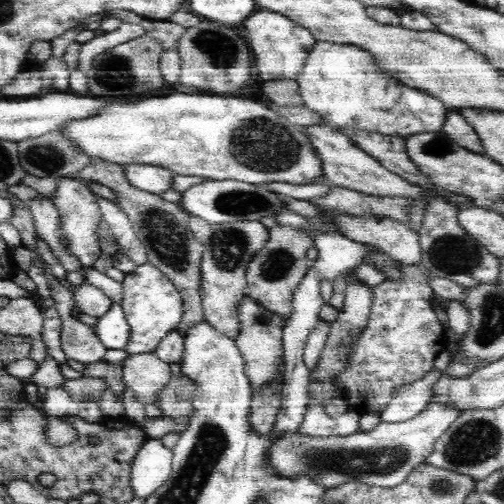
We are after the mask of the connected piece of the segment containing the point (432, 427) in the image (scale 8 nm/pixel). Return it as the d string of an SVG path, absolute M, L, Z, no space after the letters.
M434 399L423 412L402 422L384 422L370 434L353 433L352 436L300 437L300 428L292 434L276 438L270 446L271 467L282 478L307 475L324 488L336 488L345 482L358 480L370 486L392 487L402 485L406 477L432 454L433 446L460 416L459 408L443 400Z

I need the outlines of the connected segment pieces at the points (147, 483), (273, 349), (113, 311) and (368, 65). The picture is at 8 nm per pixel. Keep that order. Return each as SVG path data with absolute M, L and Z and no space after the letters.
M149 438L144 442L131 466L134 497L146 498L154 494L168 480L172 463L173 451L163 445L161 438Z
M250 296L240 302L240 327L243 331L236 338L235 344L246 362L246 371L251 391L256 393L262 386L272 386L274 380L280 376L280 368L285 364L283 359L283 329L285 326L284 318L269 310L266 306L261 306Z
M112 302L110 310L100 316L93 326L96 337L106 349L125 350L130 342L130 325L121 304Z
M317 41L296 80L305 106L319 114L327 124L335 125L337 128L359 128L406 138L412 134L442 130L447 112L450 111L440 99L398 82L392 74L380 69L373 54L359 46Z

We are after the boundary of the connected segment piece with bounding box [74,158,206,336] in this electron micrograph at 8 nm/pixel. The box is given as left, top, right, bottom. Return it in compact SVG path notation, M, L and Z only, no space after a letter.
M92 158L91 163L74 175L78 180L88 182L99 182L114 192L118 206L128 215L138 240L144 245L147 260L157 270L160 270L180 292L184 302L184 318L180 320L177 332L186 336L186 332L198 324L206 321L204 308L202 307L202 243L193 235L188 228L188 221L191 217L179 203L162 200L157 194L146 192L132 186L124 174L125 165L106 162L101 158Z

